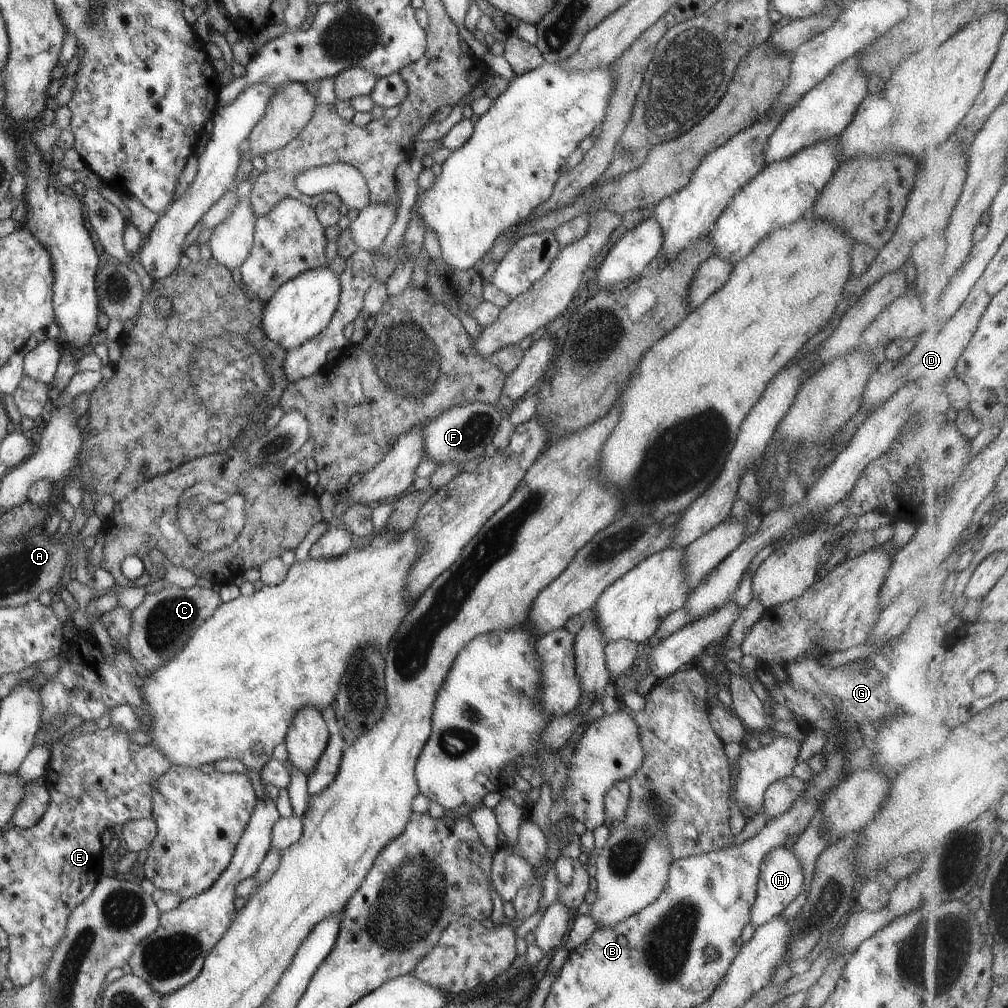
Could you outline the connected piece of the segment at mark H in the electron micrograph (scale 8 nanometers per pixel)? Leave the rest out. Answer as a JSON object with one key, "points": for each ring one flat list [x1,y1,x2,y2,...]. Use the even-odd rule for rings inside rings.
{"points":[[790,844,778,845,766,854,761,862,758,892,751,908,751,922,755,928,775,916,782,915,783,910,800,894,804,882,804,872]]}

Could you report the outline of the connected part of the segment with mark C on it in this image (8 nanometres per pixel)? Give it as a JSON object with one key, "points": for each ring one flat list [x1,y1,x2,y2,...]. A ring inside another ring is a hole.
{"points":[[198,585,187,589,166,587,155,593,148,593,132,610,127,650,150,673,158,670,186,646,186,641,192,633,208,620,222,603,219,594,213,589,205,589]]}

